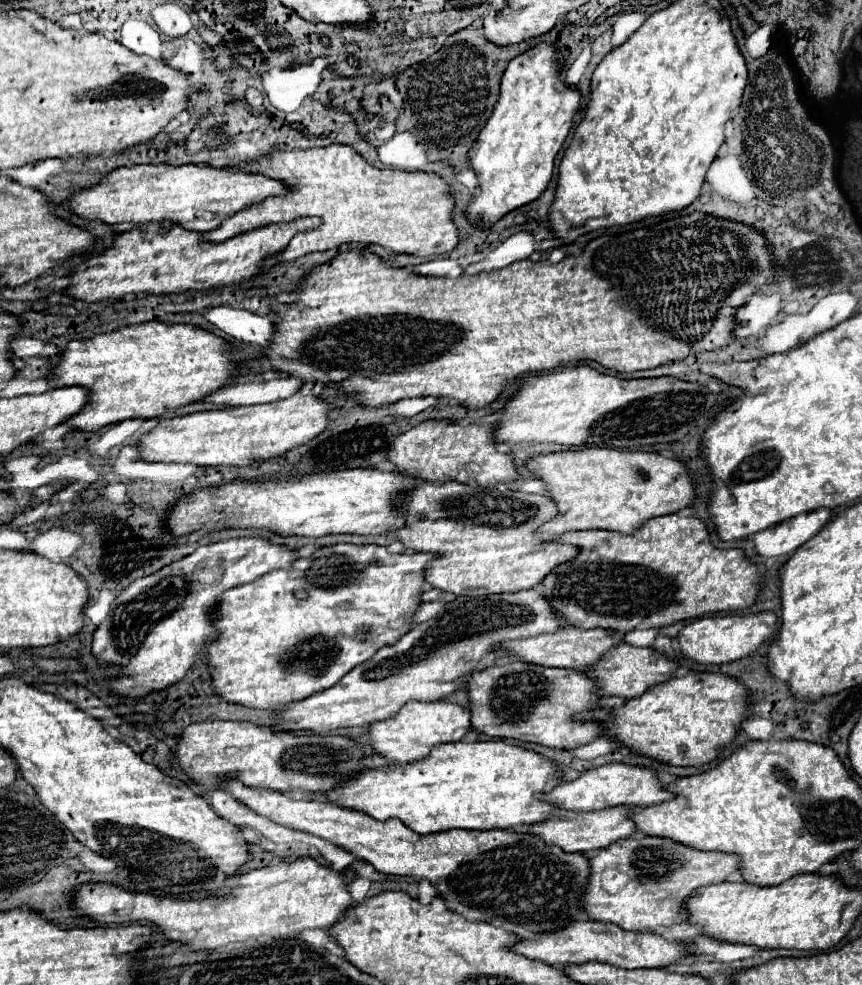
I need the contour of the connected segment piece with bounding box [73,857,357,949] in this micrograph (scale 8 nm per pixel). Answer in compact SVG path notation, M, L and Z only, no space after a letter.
M299 857L291 863L279 861L263 869L249 871L239 877L237 887L225 895L225 897L207 897L203 901L177 901L171 897L155 897L145 893L129 893L121 887L115 887L111 883L99 883L97 885L85 885L79 887L79 895L75 895L75 907L79 915L87 915L101 923L131 923L131 921L151 921L161 927L161 931L171 941L183 941L189 943L193 949L221 949L231 943L241 943L251 937L295 937L297 933L305 929L315 927L333 927L339 917L345 915L347 909L355 907L357 901L353 901L349 893L349 881L353 877L351 869L333 869L321 865L313 857Z

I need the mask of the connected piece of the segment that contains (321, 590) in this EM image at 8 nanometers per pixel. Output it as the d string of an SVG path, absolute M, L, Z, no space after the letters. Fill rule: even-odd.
M339 543L339 545L331 545L331 547L323 547L319 551L315 551L313 555L299 559L293 565L295 575L291 575L291 569L277 569L271 571L263 577L259 577L253 583L245 583L239 585L227 593L223 593L223 599L219 601L219 607L215 611L215 625L221 631L221 637L209 647L209 655L207 655L207 663L211 665L211 675L213 675L213 685L215 685L215 693L221 695L225 701L229 703L239 703L239 705L247 705L247 707L257 707L257 709L283 709L289 707L291 703L303 701L319 691L325 691L327 687L333 687L343 675L347 675L353 667L357 667L359 663L365 663L367 659L371 659L371 655L375 655L377 649L385 647L385 645L393 645L395 641L399 641L407 631L413 629L413 617L417 613L417 609L423 605L423 585L425 585L425 565L435 561L439 555L435 553L389 553L387 547L383 545L349 545L349 543ZM301 587L305 591L303 599L297 599L295 589Z

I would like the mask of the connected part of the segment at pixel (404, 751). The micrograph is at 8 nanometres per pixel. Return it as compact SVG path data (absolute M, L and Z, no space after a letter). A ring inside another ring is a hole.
M411 701L395 717L369 725L371 745L375 747L375 751L397 763L411 763L425 759L431 753L431 749L443 743L461 741L469 731L473 731L469 709L449 701L433 701L433 703Z

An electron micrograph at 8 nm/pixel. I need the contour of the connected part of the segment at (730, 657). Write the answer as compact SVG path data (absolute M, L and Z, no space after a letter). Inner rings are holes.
M773 611L749 613L749 615L707 615L691 621L679 633L679 645L685 657L709 665L709 663L731 663L755 653L765 641L777 635L777 615Z

